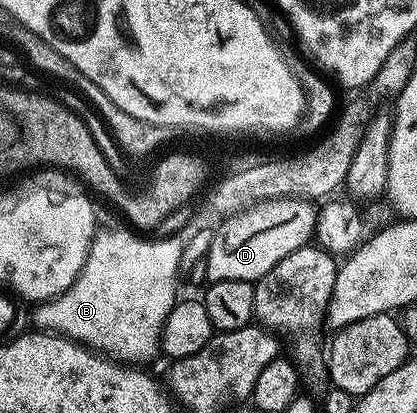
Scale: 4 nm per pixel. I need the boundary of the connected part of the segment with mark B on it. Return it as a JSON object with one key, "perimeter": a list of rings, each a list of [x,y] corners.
{"perimeter":[[[96,232],[79,278],[61,296],[34,306],[40,330],[70,337],[119,363],[143,363],[139,361],[160,352],[163,324],[177,300],[175,277],[180,276],[183,241],[175,237],[146,241],[146,236],[130,232]]]}

